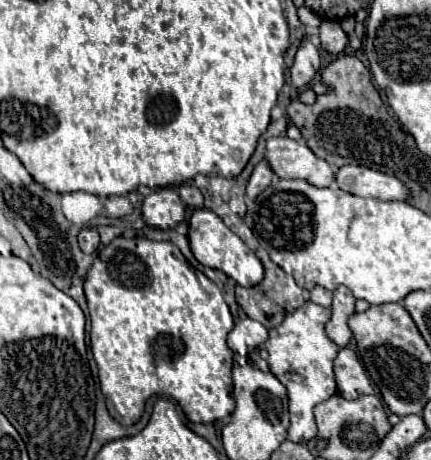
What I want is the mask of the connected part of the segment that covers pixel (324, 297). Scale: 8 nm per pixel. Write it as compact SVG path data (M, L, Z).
M315 286L309 294L311 294L311 298L309 298L311 302L321 304L321 306L325 306L325 308L329 308L329 306L331 306L331 296L333 296L333 294L331 294L329 290L325 290L323 286Z

